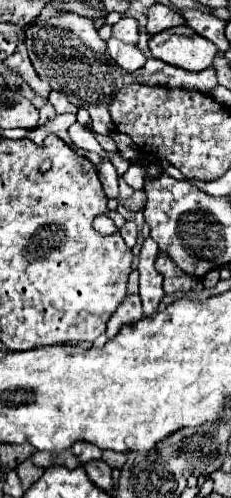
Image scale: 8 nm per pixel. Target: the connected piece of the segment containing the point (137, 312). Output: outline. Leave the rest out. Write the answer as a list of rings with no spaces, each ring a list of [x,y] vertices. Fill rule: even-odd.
[[[126,296],[126,300],[118,306],[114,316],[108,322],[108,338],[114,338],[122,326],[134,324],[142,318],[142,304],[140,296]]]

